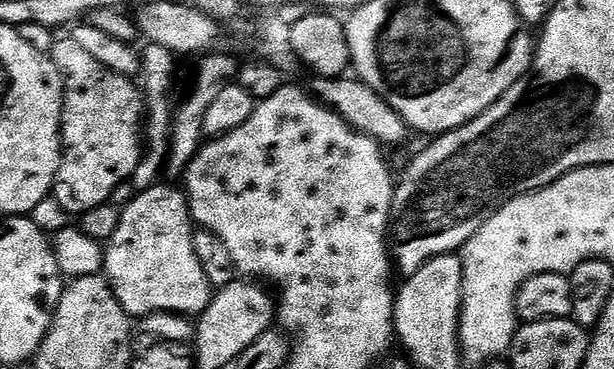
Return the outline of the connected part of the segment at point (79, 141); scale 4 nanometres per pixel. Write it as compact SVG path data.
M70 36L60 37L49 57L61 72L64 88L61 127L63 159L55 177L53 199L68 215L81 216L93 208L110 203L111 193L123 181L126 183L137 169L141 159L141 119L145 106L141 101L140 87L132 79L109 72L109 68L97 64L97 60L93 60L93 56L83 51Z

